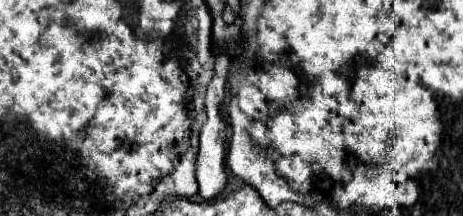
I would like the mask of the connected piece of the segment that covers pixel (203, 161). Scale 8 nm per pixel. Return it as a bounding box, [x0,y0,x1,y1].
[196,72,226,200]

